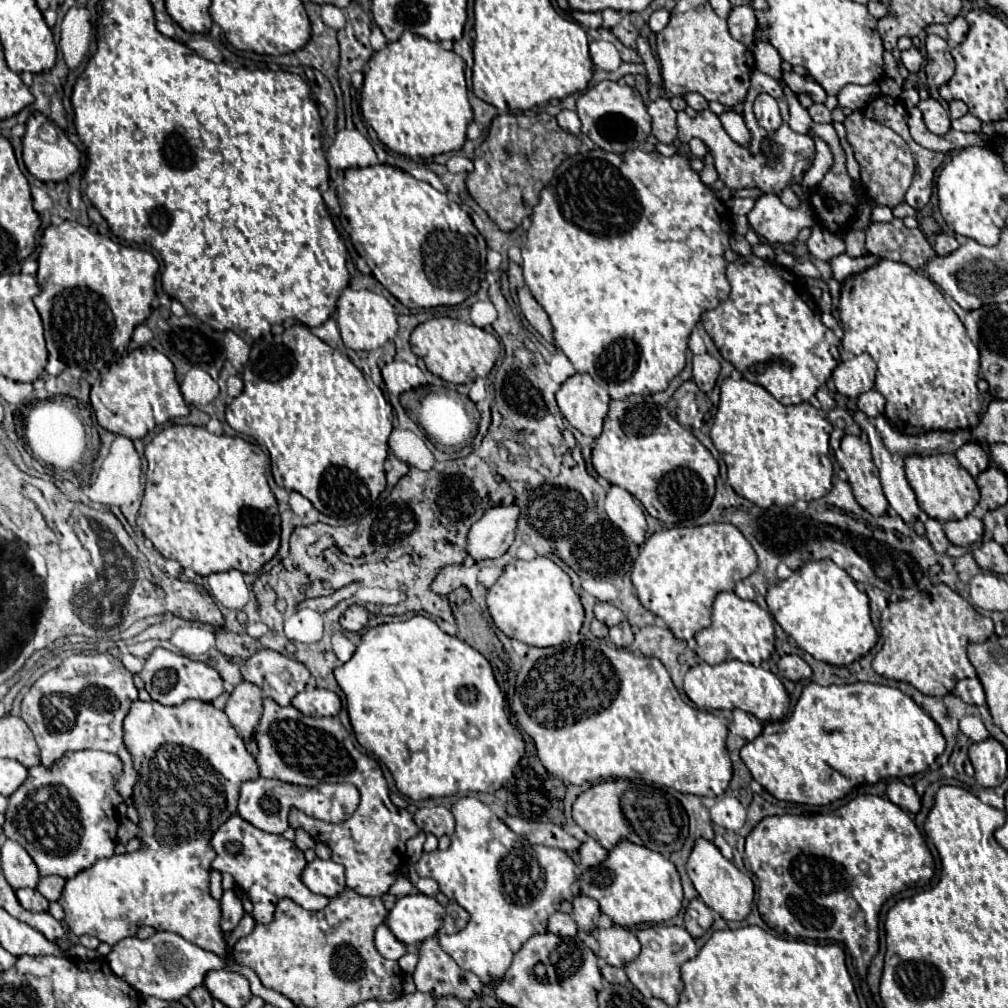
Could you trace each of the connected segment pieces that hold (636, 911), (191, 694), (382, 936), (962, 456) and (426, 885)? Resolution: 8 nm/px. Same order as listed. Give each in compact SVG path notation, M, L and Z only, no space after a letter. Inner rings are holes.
M621 841L607 859L579 875L579 893L597 899L601 913L615 925L633 927L639 923L663 923L677 917L683 901L681 881L675 865L661 853L631 841Z
M155 649L147 657L147 661L145 661L139 675L145 681L145 689L151 695L151 699L161 703L161 705L181 705L187 699L211 701L211 699L219 697L221 693L225 693L223 681L221 681L219 673L213 667L209 667L201 661L191 661L183 655L171 653L167 649Z
M379 925L375 929L375 947L385 959L401 959L405 955L405 945L395 939L395 935L389 931L387 925Z
M969 441L961 449L957 449L955 457L969 471L971 477L977 477L981 471L985 471L989 467L989 455L975 441Z
M417 879L417 891L423 893L423 895L429 895L429 897L435 897L439 893L439 885L433 881L433 879Z

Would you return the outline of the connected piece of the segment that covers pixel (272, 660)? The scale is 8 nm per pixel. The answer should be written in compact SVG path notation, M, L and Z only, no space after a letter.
M261 649L249 657L241 667L241 675L245 681L259 685L263 697L279 705L289 705L291 699L305 689L309 679L309 671L303 663L271 649Z

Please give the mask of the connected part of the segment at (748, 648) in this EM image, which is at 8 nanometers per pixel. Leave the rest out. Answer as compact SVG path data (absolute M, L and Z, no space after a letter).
M723 591L717 595L711 613L711 627L701 629L695 635L697 649L695 653L709 665L717 665L729 659L739 659L743 663L761 665L771 657L775 651L775 633L773 633L773 619L767 611L763 611L755 601L745 601L737 597L733 591Z

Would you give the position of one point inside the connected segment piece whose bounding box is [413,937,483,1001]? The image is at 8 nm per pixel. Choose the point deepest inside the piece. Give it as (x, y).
(436, 973)

